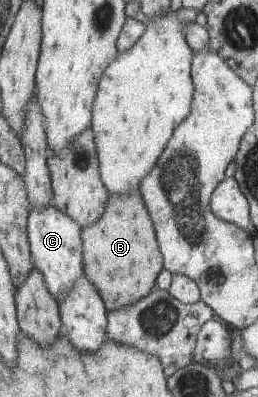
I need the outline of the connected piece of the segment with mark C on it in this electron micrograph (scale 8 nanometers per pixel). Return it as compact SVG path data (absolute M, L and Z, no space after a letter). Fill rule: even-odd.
M51 204L48 208L31 211L28 238L34 267L44 274L52 296L59 304L63 303L86 275L83 228L71 216Z

